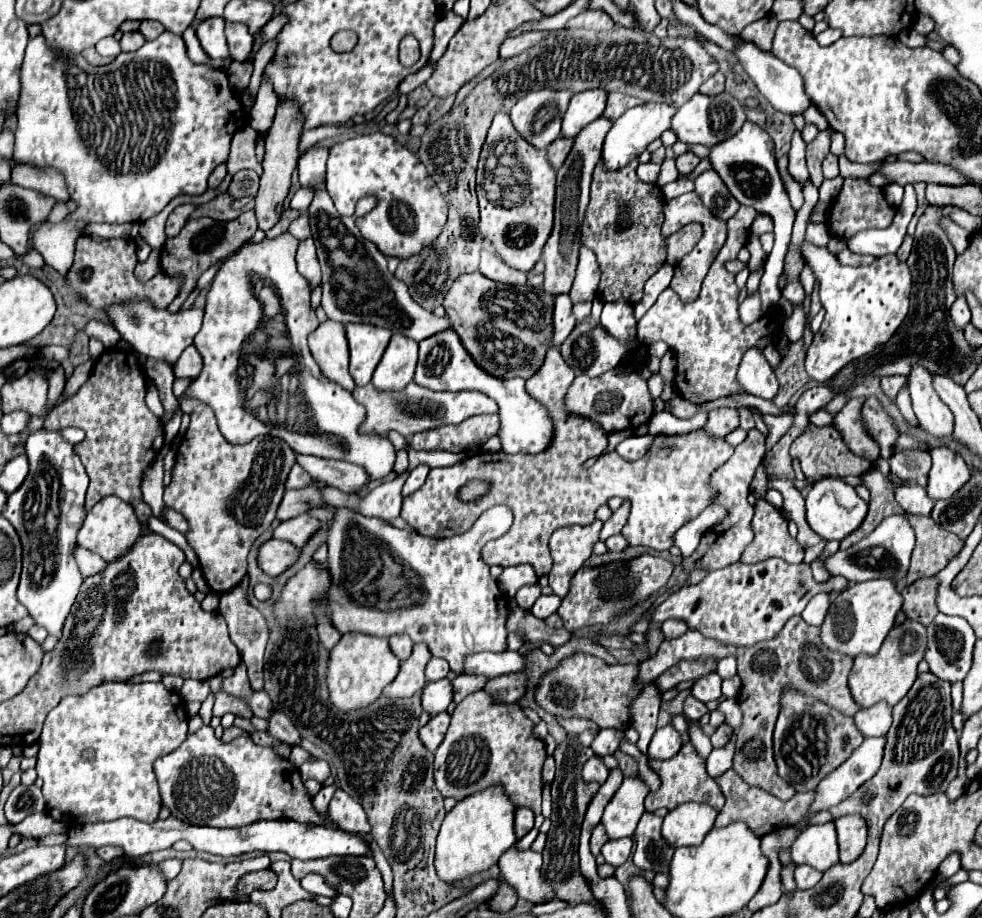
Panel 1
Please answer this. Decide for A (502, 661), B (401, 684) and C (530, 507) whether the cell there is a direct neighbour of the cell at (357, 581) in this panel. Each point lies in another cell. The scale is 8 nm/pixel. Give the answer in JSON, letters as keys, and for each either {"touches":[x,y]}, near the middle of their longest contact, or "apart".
{"A":{"touches":[480,652]},"B":{"touches":[426,645]},"C":{"touches":[470,528]}}

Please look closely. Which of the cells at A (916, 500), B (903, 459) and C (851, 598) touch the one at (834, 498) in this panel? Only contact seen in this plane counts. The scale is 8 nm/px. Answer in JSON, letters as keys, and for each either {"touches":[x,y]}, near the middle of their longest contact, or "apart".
{"A":"apart","B":"apart","C":"apart"}

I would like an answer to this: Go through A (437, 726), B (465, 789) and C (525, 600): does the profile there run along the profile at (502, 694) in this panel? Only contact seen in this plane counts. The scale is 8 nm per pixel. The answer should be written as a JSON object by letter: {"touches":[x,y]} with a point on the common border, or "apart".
{"A":"apart","B":{"touches":[496,699]},"C":"apart"}

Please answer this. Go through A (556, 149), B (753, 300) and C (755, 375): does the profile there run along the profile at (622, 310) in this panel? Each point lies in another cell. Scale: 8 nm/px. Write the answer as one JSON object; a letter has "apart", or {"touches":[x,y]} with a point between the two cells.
{"A":"apart","B":"apart","C":"apart"}

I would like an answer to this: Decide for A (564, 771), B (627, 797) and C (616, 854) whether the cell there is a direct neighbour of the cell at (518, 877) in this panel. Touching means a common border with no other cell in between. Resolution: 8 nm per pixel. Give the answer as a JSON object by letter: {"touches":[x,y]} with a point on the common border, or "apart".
{"A":{"touches":[543,879]},"B":"apart","C":"apart"}

